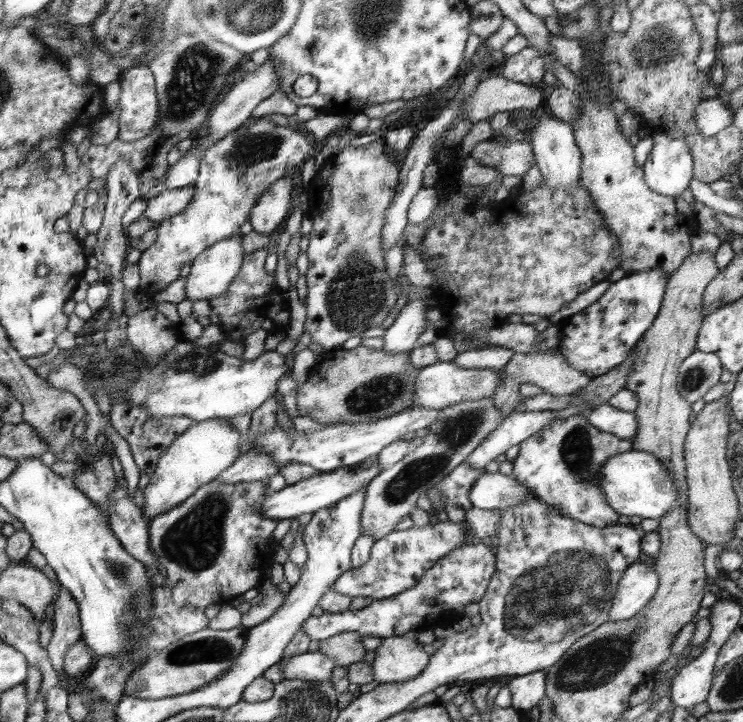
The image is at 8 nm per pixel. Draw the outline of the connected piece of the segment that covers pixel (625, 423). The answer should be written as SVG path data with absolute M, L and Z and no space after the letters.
M607 402L598 405L596 408L585 414L588 422L596 426L598 430L608 431L624 440L633 440L638 436L639 419L633 412L624 412Z

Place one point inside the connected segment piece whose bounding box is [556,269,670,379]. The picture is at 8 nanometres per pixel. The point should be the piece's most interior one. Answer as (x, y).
(594, 341)

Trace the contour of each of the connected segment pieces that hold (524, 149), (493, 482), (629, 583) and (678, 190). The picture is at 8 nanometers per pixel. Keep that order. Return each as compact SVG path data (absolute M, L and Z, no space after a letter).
M494 138L478 142L470 157L479 164L499 170L506 176L524 176L534 165L534 154L528 138L523 141L508 139L507 143L496 143Z
M485 471L473 484L468 496L473 507L486 511L506 511L524 503L530 492L531 488L525 487L514 477L500 471L494 473Z
M638 561L623 572L607 621L627 621L651 602L659 589L659 575L655 566Z
M651 133L652 152L643 165L647 185L658 194L676 198L695 185L694 156L683 140L666 133Z

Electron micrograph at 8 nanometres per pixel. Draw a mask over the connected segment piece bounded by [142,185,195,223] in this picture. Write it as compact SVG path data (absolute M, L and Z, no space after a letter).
M192 185L181 189L165 189L148 201L147 208L142 215L146 215L146 218L155 223L171 219L186 210L194 191Z

